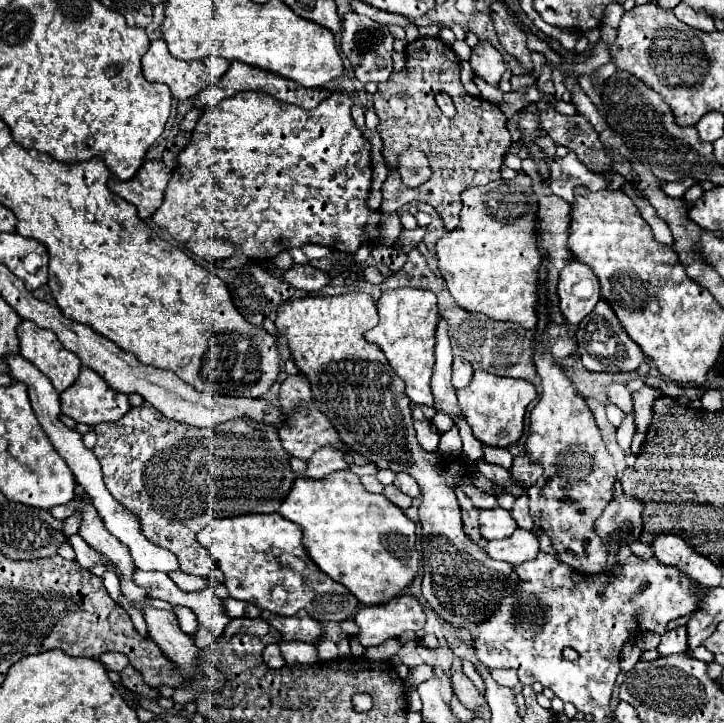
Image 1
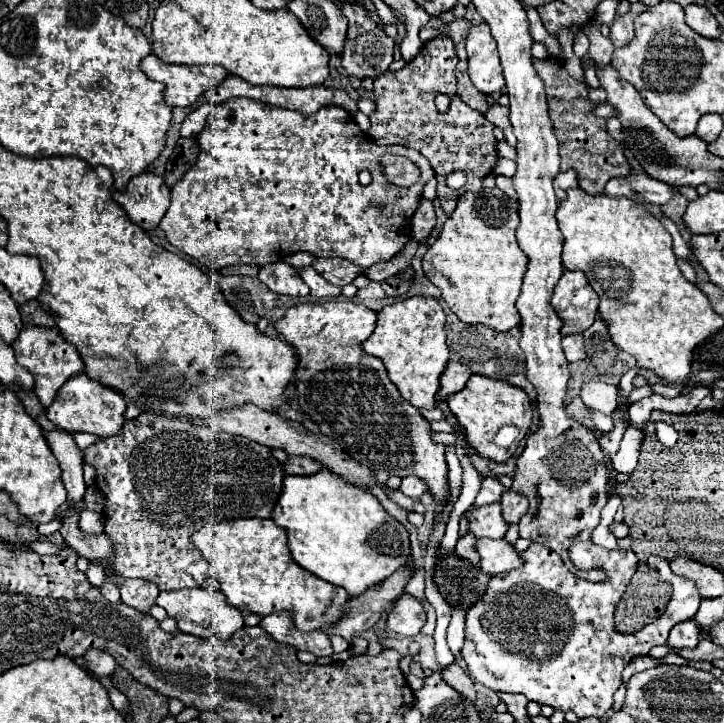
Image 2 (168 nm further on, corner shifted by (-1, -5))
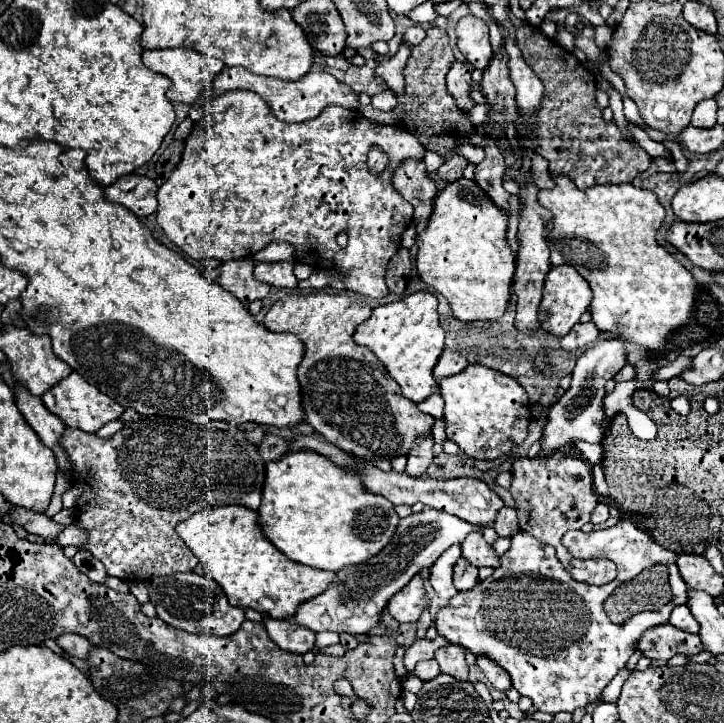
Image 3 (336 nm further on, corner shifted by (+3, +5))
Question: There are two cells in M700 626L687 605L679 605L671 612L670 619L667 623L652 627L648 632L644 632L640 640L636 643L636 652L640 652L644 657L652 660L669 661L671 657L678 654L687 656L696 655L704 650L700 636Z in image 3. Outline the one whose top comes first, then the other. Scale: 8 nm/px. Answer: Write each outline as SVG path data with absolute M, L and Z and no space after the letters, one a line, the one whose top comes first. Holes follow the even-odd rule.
M686 604L675 607L671 612L668 622L673 625L673 627L682 629L682 631L690 634L698 634L700 630L699 624L696 619L693 618L693 614Z
M669 622L644 632L636 643L636 652L652 660L669 661L678 654L696 655L704 650L699 634L690 634Z

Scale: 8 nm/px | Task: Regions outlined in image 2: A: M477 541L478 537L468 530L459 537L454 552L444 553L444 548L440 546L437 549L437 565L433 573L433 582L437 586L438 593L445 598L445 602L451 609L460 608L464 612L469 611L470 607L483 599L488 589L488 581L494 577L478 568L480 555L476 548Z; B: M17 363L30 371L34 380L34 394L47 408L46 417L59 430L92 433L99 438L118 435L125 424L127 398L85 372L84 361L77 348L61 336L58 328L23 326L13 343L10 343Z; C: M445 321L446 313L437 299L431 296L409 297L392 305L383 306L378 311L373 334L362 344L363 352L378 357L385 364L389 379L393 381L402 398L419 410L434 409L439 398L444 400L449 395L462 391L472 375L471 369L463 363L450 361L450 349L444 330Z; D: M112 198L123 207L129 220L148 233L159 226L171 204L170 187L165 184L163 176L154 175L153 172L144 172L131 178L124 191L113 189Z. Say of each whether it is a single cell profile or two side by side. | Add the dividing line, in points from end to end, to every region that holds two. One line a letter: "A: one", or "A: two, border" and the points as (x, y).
A: two, border (454, 551), (458, 556), (477, 566)
B: two, border (83, 372), (81, 371), (69, 378), (58, 389), (48, 408)
C: two, border (449, 360), (439, 376), (439, 389), (437, 391), (439, 397)
D: one

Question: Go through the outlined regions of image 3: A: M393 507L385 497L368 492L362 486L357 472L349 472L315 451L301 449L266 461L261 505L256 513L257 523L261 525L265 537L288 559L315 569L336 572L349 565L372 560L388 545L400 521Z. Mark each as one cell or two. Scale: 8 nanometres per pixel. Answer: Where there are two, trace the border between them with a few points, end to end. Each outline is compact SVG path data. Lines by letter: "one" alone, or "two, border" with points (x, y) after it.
A: one

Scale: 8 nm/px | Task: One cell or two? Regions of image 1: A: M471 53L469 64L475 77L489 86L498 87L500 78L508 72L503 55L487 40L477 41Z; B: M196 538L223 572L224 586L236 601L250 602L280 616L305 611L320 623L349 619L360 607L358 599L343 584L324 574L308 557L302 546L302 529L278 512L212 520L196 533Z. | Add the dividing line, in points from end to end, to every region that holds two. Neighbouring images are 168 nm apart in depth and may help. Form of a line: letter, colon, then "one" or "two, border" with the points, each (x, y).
A: one
B: one

